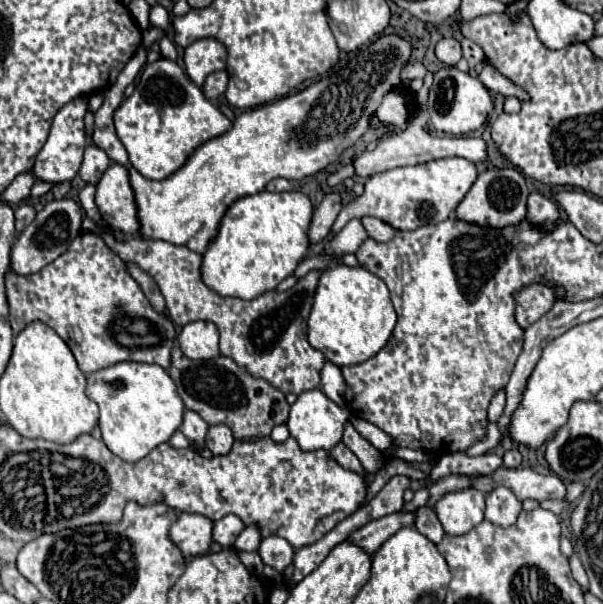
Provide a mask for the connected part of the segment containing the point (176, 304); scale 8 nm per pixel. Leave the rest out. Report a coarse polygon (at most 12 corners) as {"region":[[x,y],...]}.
{"region":[[100,236],[154,278],[174,324],[214,322],[220,352],[284,394],[320,386],[306,338],[322,274],[224,298],[198,252]]}

